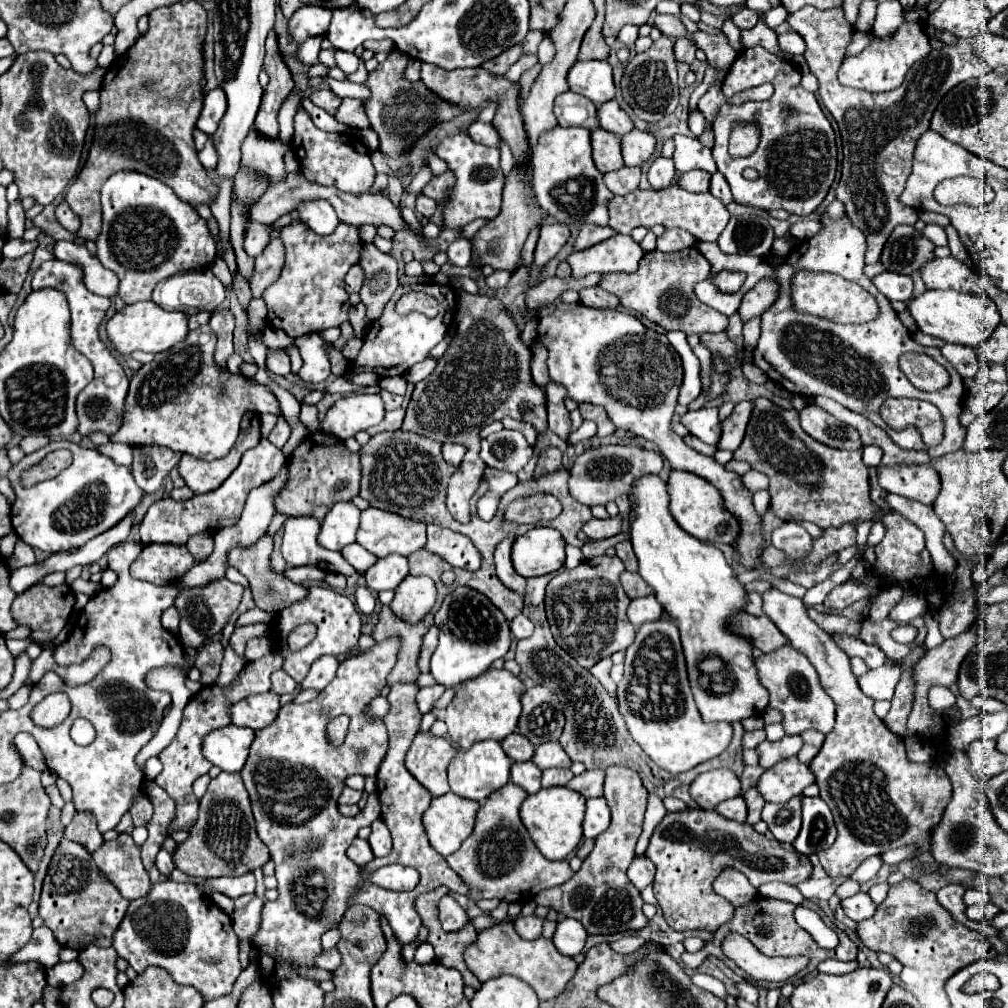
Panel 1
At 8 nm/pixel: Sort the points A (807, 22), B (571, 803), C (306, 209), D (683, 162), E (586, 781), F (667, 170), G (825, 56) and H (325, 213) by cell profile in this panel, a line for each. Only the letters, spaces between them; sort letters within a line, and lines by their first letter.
A G
B
C H
D
E
F

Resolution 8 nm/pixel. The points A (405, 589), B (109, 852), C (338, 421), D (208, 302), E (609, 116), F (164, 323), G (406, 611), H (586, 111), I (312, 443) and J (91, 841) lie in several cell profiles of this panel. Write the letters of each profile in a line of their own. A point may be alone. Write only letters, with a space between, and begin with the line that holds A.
A G
B
C
D
E
F
H
I
J

